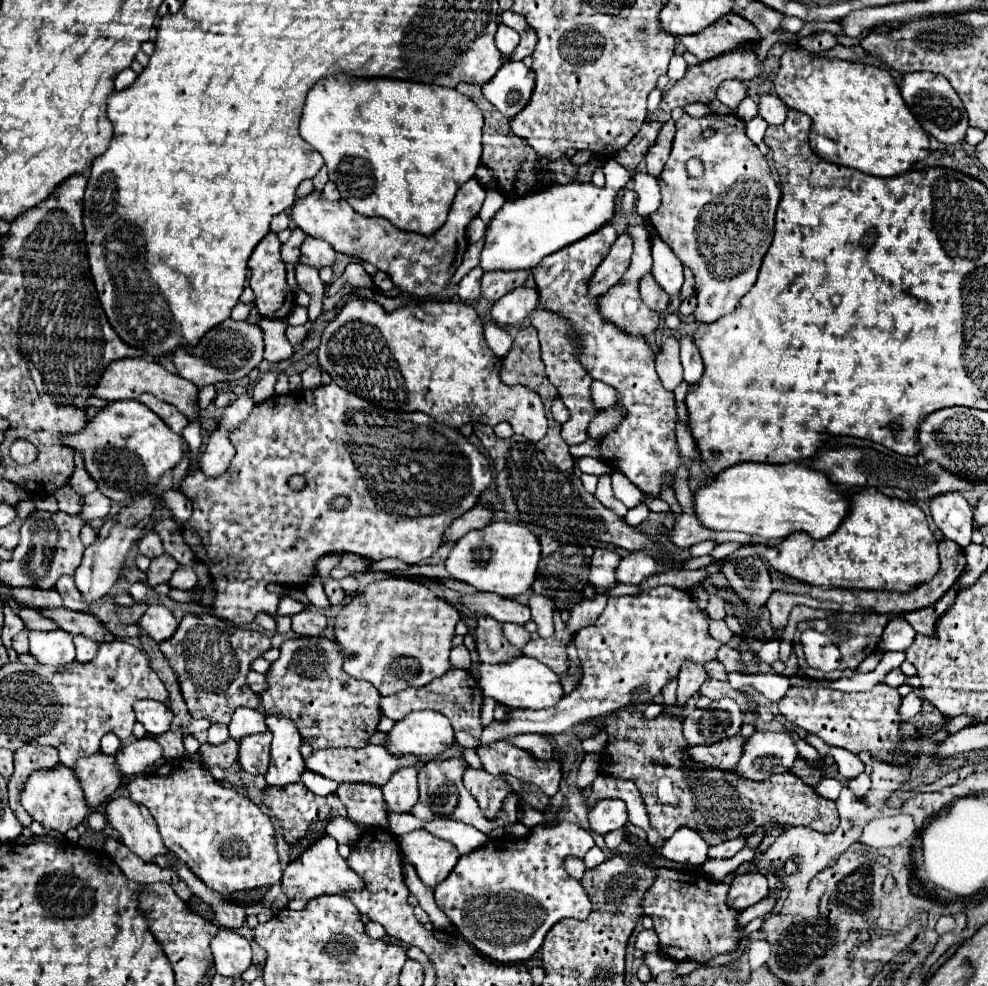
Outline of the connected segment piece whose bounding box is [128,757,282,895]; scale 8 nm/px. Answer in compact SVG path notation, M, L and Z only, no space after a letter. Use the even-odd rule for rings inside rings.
M188 757L166 761L156 773L132 779L128 791L132 801L142 803L152 813L164 845L218 893L272 887L282 881L270 817L238 791L220 785L202 765ZM230 843L246 843L246 855L226 855Z

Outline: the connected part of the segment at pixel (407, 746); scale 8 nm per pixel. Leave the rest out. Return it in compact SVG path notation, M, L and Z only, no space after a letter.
M412 711L388 733L386 749L394 755L436 757L454 747L454 729L442 713Z

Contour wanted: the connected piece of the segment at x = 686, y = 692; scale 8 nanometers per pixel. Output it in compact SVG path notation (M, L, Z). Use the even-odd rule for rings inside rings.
M684 663L682 671L678 675L678 691L676 691L676 701L682 703L676 707L674 717L678 721L682 721L682 711L684 711L684 703L688 703L688 699L692 699L694 693L698 693L698 689L702 687L702 683L708 679L706 671L702 665L696 663Z

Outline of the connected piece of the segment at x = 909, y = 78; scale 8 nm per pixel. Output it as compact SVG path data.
M914 71L906 73L900 85L902 97L906 105L910 107L912 115L918 119L922 129L930 133L934 139L938 139L944 145L958 145L964 141L964 133L970 127L968 113L964 109L964 103L960 101L958 93L952 89L948 79L944 75L934 75L930 71Z

